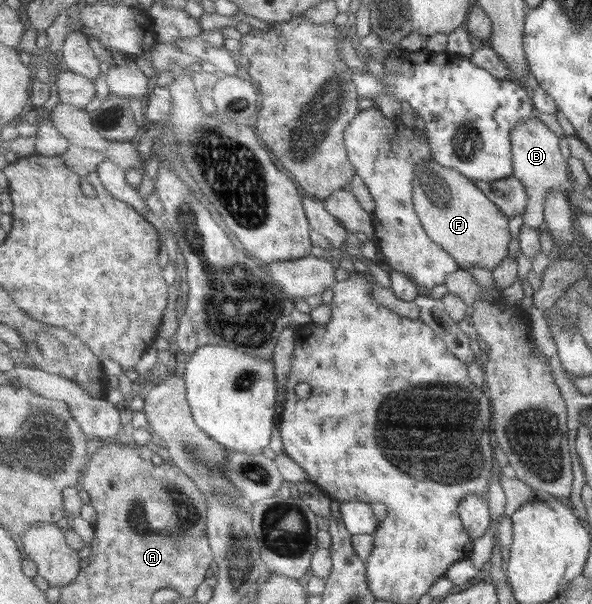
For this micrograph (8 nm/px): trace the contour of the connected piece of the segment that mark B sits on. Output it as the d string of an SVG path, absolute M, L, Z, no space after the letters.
M534 113L530 118L519 123L519 125L515 125L509 131L509 146L512 176L523 185L527 197L527 204L522 212L523 225L544 230L546 224L543 220L543 201L546 192L550 188L563 192L570 189L571 176L565 169L567 168L566 159L559 153L558 137L549 131Z

